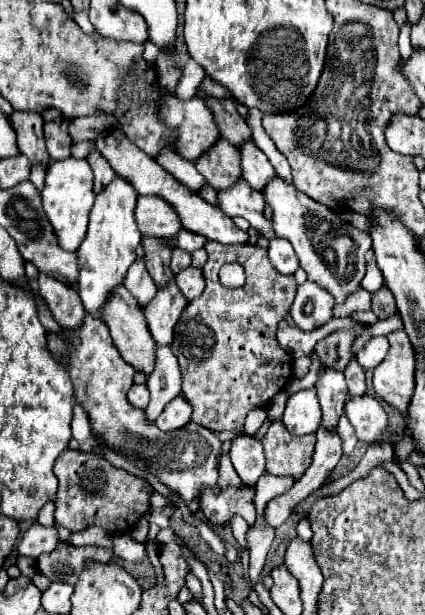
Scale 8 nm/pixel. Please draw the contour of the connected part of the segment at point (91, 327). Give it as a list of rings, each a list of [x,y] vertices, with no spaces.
[[[86,315],[78,329],[62,329],[60,333],[46,335],[48,351],[52,351],[52,357],[60,365],[64,365],[62,357],[66,357],[64,369],[76,385],[74,401],[90,417],[92,435],[96,441],[120,453],[130,465],[158,477],[160,483],[180,493],[186,503],[198,499],[198,491],[202,491],[202,487],[216,485],[222,447],[216,433],[206,431],[206,427],[198,427],[192,421],[178,431],[160,431],[158,425],[146,417],[146,411],[130,405],[126,395],[134,385],[134,375],[138,369],[130,367],[130,363],[122,359],[104,321]]]

